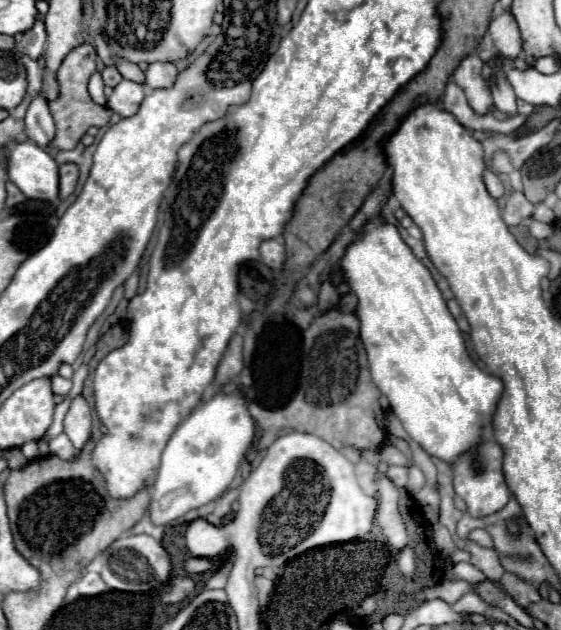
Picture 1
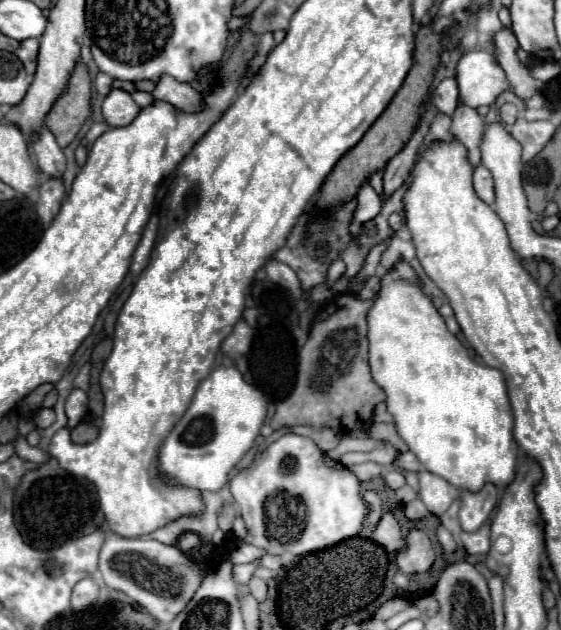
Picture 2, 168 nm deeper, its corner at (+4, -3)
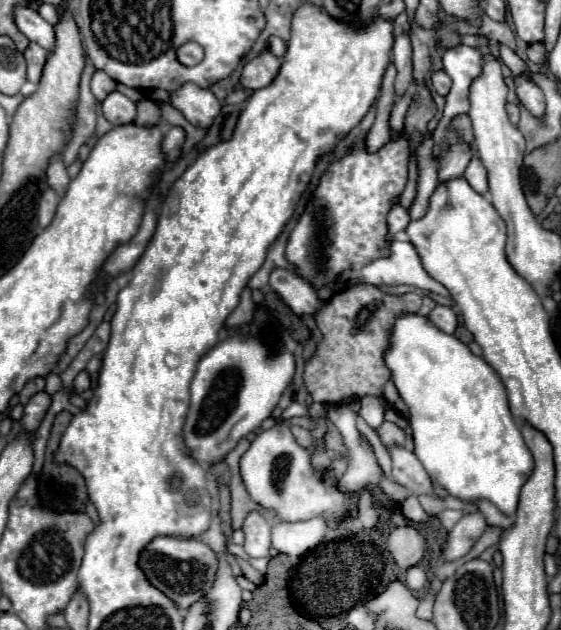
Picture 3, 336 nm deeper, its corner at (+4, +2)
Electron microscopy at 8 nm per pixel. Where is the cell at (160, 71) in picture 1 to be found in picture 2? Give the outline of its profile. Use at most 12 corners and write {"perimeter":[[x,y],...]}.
{"perimeter":[[170,76],[152,96],[182,112],[202,112],[202,94]]}

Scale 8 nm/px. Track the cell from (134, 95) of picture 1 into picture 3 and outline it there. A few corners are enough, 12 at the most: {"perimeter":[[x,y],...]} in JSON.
{"perimeter":[[112,91],[102,101],[102,113],[112,125],[136,119],[136,103]]}

